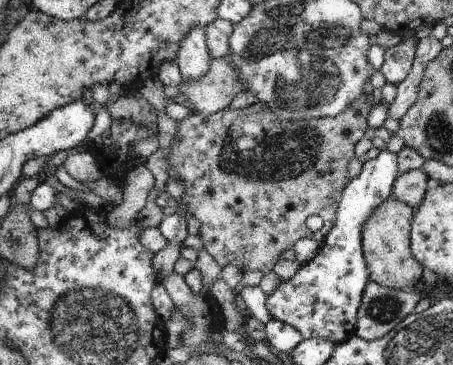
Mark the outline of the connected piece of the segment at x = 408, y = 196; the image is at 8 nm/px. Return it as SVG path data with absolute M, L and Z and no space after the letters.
M422 168L409 170L395 180L392 196L408 203L415 209L422 202L430 183L429 177Z

